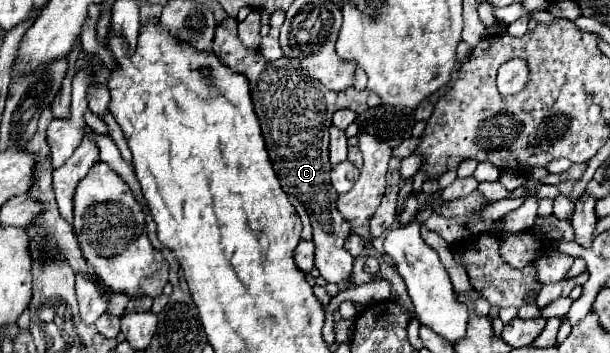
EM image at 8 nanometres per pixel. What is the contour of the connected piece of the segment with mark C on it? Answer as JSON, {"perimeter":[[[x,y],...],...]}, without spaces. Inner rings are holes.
{"perimeter":[[[226,18],[218,24],[212,50],[226,66],[250,80],[252,102],[260,118],[266,148],[280,184],[286,192],[296,196],[310,214],[312,242],[316,244],[314,266],[320,270],[320,276],[326,282],[346,282],[350,278],[354,258],[344,250],[344,240],[350,236],[352,228],[346,224],[346,220],[342,220],[342,214],[336,208],[338,192],[334,192],[334,186],[330,184],[328,128],[334,112],[340,108],[350,108],[356,114],[362,114],[368,108],[380,106],[382,102],[378,100],[376,92],[370,92],[368,88],[356,90],[350,86],[342,92],[330,92],[324,84],[318,84],[318,80],[306,76],[306,72],[302,72],[302,68],[298,68],[298,64],[290,58],[282,56],[276,62],[266,62],[258,50],[246,48],[240,42],[236,18]]]}

